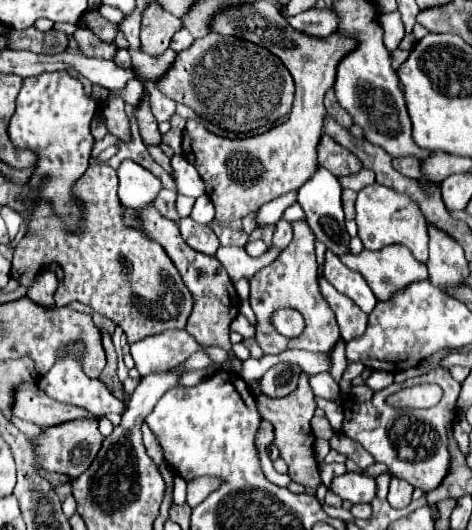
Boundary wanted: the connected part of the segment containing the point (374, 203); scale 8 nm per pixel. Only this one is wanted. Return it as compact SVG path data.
M371 184L363 188L357 196L355 222L359 226L359 238L367 250L381 250L383 246L389 246L389 244L401 244L401 246L407 246L419 262L423 264L427 262L427 244L429 244L427 220L419 210L417 202L409 198L409 194L399 194L381 184Z

